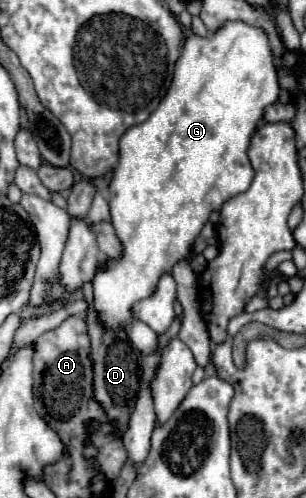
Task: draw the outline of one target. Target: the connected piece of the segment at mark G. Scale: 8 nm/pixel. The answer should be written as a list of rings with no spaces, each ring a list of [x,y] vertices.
[[[229,21],[209,37],[187,37],[183,53],[175,63],[173,83],[167,95],[147,121],[129,127],[119,141],[119,165],[109,183],[109,211],[111,225],[123,245],[123,257],[119,257],[119,261],[105,257],[95,271],[93,305],[99,309],[103,325],[111,325],[111,329],[123,325],[123,329],[127,329],[127,325],[133,323],[133,305],[151,297],[157,291],[161,275],[171,273],[183,257],[191,261],[195,273],[201,273],[207,267],[203,255],[191,253],[191,245],[195,245],[195,237],[199,237],[213,209],[221,209],[227,199],[249,189],[253,167],[247,159],[247,147],[263,117],[263,109],[273,105],[277,97],[277,69],[263,29],[241,21]]]

